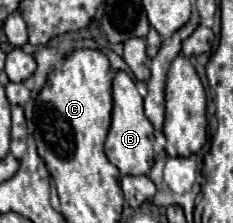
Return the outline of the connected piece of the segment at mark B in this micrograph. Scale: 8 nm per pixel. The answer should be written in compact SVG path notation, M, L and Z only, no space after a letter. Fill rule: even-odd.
M122 70L116 72L114 76L112 94L114 94L114 110L112 110L112 126L106 140L106 156L120 170L120 174L132 174L132 176L148 174L154 164L154 154L152 154L154 128L152 122L144 116L142 96L138 94L132 78Z

